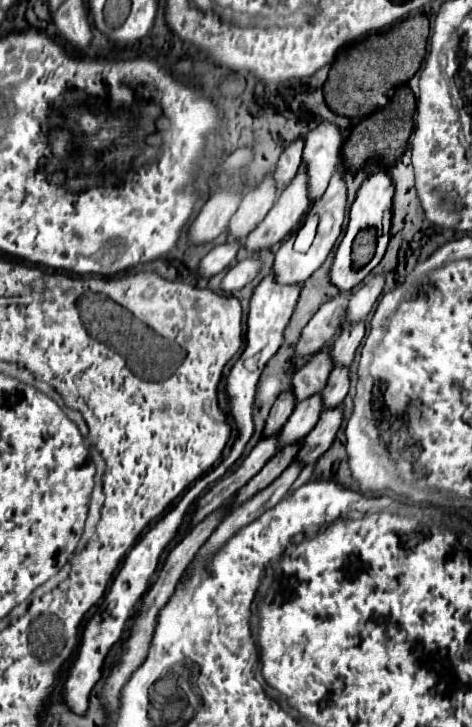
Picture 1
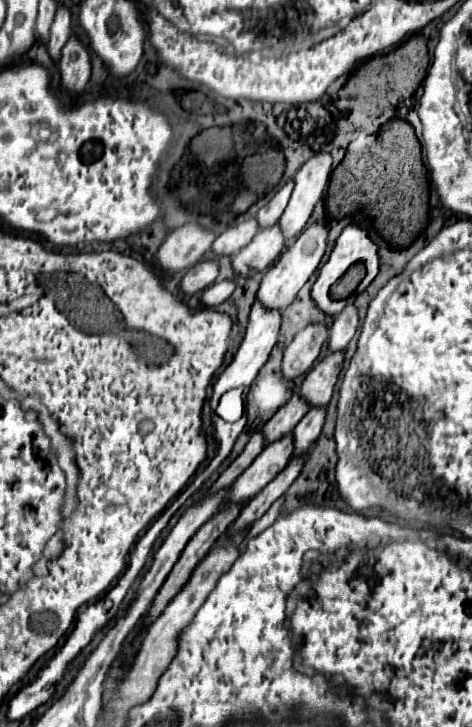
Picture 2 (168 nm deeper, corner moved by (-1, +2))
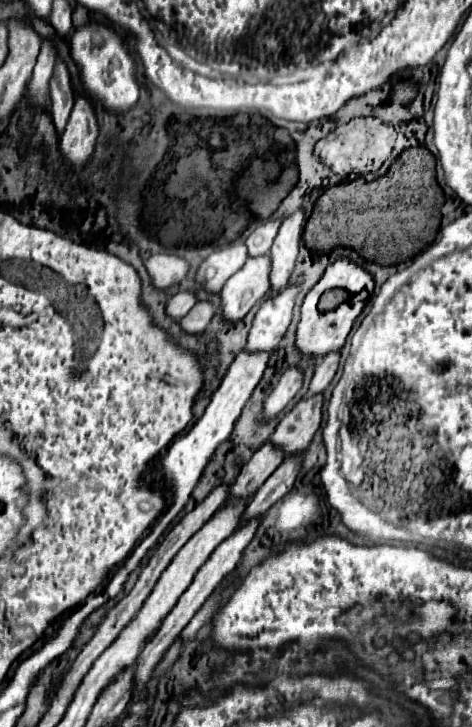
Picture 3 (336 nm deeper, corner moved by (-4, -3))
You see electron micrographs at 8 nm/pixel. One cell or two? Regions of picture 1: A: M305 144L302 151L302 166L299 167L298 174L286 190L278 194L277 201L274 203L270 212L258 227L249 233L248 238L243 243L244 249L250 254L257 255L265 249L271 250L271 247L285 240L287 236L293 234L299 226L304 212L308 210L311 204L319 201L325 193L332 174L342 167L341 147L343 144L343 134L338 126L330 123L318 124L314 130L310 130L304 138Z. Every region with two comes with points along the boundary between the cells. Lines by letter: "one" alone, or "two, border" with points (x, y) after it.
A: two, border (302, 165), (305, 170), (307, 198), (310, 204)

